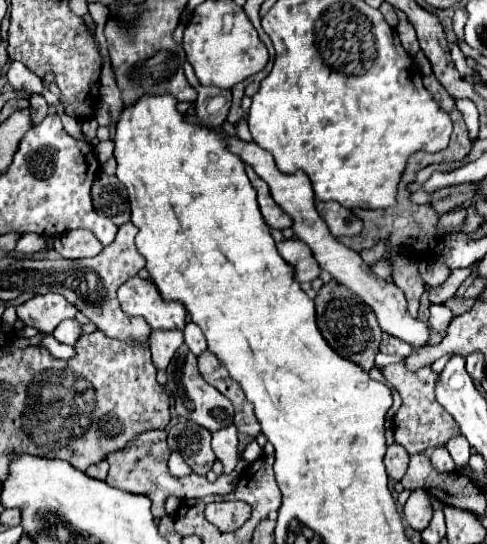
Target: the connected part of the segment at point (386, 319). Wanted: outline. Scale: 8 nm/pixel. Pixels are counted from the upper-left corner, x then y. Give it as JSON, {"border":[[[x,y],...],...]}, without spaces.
{"border":[[[222,134],[226,140],[228,140],[228,148],[238,154],[248,166],[254,168],[254,172],[270,186],[270,194],[272,198],[276,200],[276,204],[294,218],[294,234],[296,238],[300,238],[302,242],[306,242],[316,258],[316,262],[320,264],[322,270],[330,272],[334,280],[338,280],[340,284],[344,284],[350,292],[354,292],[356,296],[360,296],[374,312],[376,312],[376,318],[378,318],[378,324],[380,328],[394,336],[394,338],[400,338],[402,342],[410,344],[412,350],[418,350],[418,348],[424,348],[428,346],[428,340],[430,340],[430,328],[426,322],[418,320],[418,318],[412,318],[406,310],[406,296],[402,294],[402,290],[398,286],[394,286],[394,282],[388,282],[388,280],[382,280],[378,278],[366,264],[364,260],[360,258],[358,252],[346,248],[344,244],[340,244],[326,228],[324,220],[318,216],[316,208],[314,208],[314,192],[312,192],[312,184],[308,180],[308,176],[304,172],[296,172],[296,174],[284,174],[280,170],[276,170],[276,164],[274,164],[274,158],[270,152],[262,150],[258,144],[254,142],[244,142],[240,138],[228,138],[226,134]]]}

